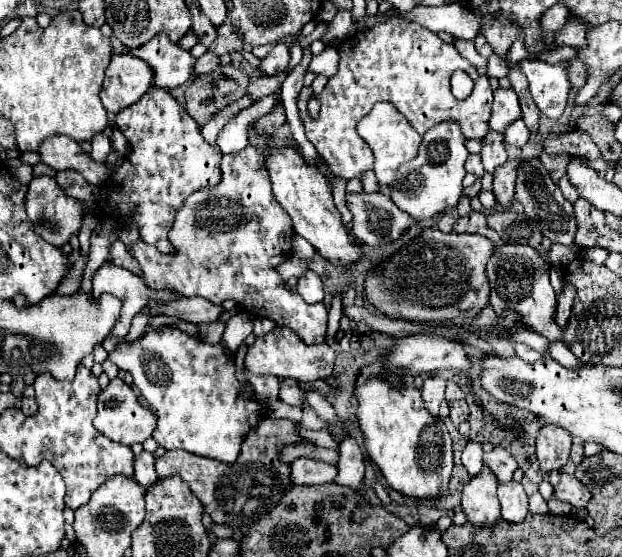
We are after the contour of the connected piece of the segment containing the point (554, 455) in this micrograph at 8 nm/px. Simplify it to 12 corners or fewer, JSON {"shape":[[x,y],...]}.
{"shape":[[542,426],[536,456],[544,472],[560,470],[570,456],[570,434]]}

